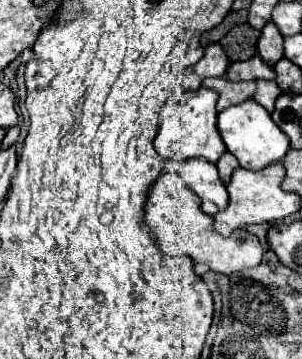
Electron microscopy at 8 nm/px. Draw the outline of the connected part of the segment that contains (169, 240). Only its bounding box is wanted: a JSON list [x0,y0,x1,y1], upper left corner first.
[145,173,263,275]

